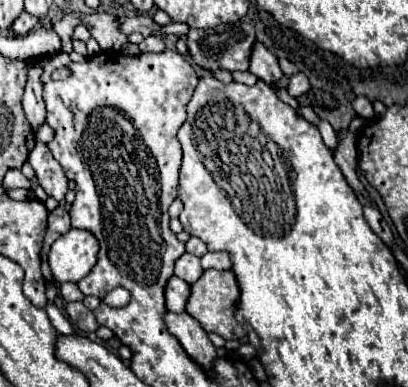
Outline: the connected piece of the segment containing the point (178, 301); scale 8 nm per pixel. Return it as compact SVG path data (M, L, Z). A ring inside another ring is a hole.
M172 275L166 283L166 309L174 313L182 313L186 309L186 299L190 295L190 285L176 275Z

